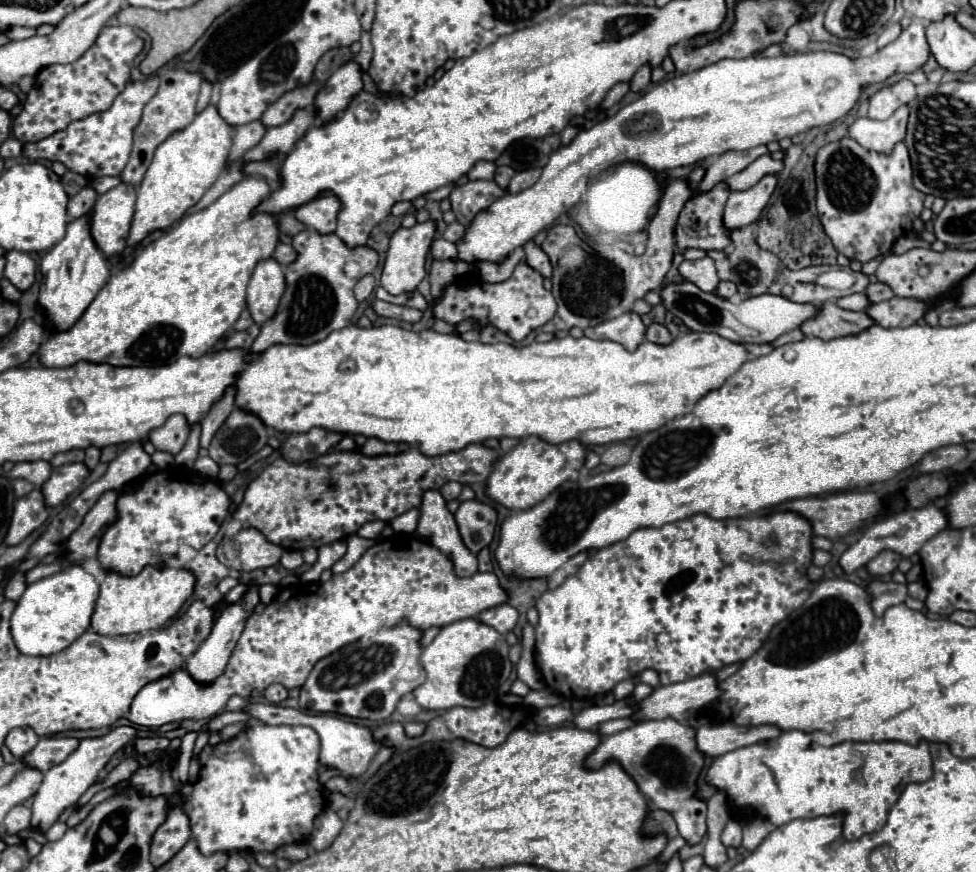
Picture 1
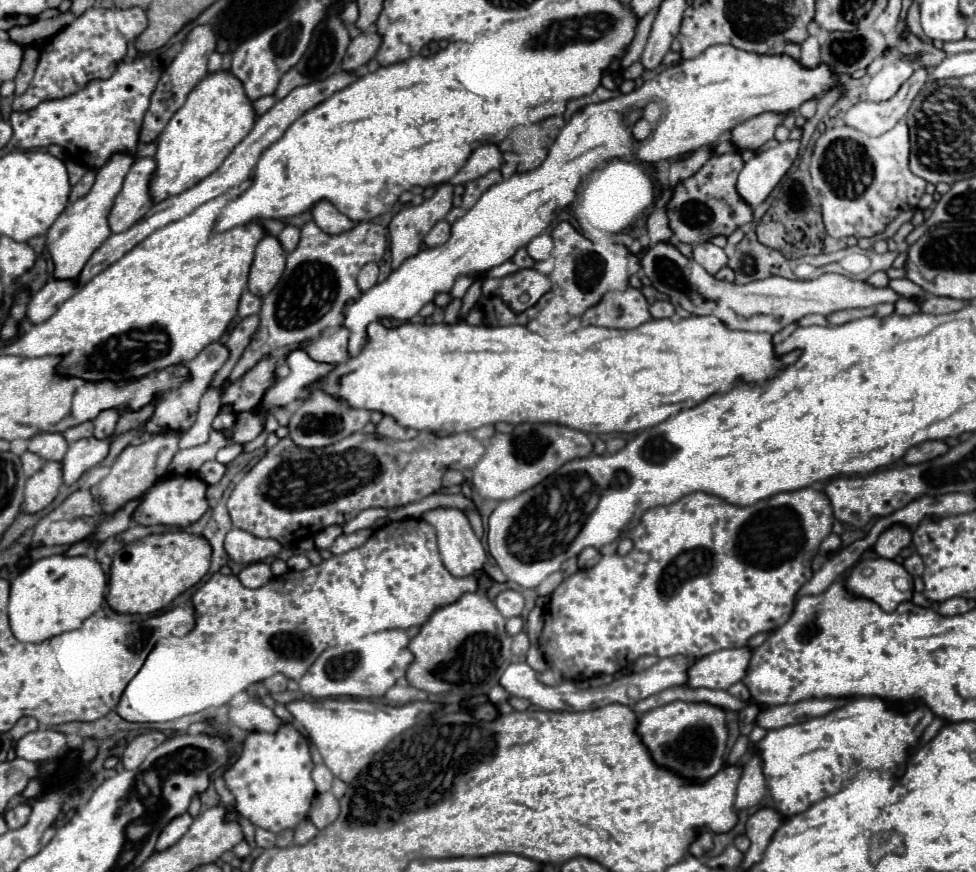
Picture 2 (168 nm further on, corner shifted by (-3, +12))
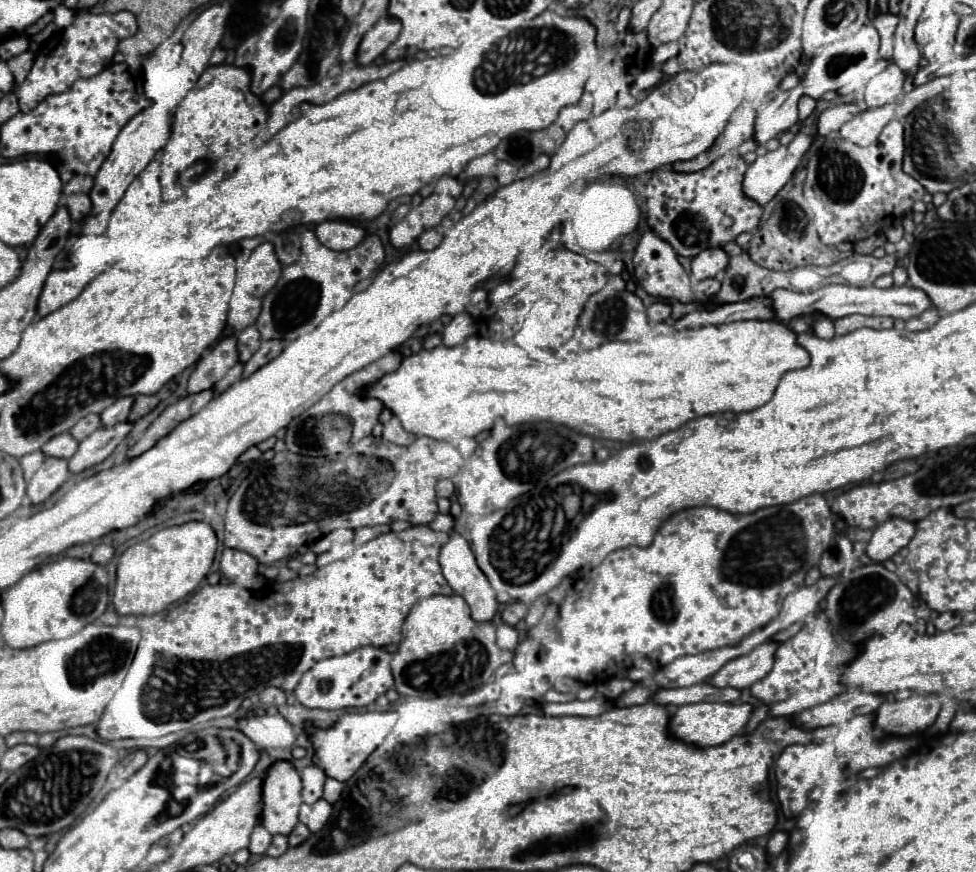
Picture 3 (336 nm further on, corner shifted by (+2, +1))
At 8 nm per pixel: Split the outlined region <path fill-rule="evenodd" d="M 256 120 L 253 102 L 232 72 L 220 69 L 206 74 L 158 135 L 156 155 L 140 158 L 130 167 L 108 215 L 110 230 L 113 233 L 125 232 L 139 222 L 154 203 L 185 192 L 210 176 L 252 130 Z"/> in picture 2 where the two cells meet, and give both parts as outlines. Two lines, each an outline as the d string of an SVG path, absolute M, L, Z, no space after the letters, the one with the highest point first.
M228 70L206 74L188 94L184 105L158 135L156 173L150 182L155 203L180 194L210 176L252 130L257 120L253 102L245 95L244 85Z
M152 157L140 158L130 167L108 215L108 224L113 233L125 232L153 208L155 201L149 187L156 168L155 158Z

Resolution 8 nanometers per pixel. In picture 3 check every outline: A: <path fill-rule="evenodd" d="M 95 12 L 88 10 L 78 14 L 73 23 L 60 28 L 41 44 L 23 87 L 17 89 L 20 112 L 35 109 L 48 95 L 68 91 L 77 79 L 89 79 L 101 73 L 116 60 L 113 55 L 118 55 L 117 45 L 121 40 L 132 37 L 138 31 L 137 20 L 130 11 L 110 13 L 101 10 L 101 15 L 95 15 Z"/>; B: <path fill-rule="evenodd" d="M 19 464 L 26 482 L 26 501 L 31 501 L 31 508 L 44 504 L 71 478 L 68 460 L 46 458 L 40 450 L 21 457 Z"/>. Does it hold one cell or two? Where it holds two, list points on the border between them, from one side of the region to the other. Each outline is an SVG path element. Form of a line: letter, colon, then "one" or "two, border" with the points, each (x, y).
A: one
B: two, border (46, 458), (37, 470), (27, 482)

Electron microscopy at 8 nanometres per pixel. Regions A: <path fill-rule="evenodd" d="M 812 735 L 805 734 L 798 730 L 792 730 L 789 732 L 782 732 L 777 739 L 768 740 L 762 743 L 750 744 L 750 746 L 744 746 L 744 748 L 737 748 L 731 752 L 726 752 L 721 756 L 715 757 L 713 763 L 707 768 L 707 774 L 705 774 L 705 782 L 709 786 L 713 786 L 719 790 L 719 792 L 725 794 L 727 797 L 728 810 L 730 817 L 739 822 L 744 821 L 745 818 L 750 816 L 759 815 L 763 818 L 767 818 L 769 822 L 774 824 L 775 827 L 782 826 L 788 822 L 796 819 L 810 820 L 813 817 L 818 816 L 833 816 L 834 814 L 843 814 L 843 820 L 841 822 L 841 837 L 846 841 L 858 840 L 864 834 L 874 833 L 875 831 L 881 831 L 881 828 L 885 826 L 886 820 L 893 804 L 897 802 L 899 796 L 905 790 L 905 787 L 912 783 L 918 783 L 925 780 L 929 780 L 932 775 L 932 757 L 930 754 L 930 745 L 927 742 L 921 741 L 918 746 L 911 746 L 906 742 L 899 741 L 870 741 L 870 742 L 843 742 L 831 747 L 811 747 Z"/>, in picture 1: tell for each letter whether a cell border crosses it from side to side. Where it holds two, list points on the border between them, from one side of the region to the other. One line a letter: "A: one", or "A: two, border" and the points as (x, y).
A: one

